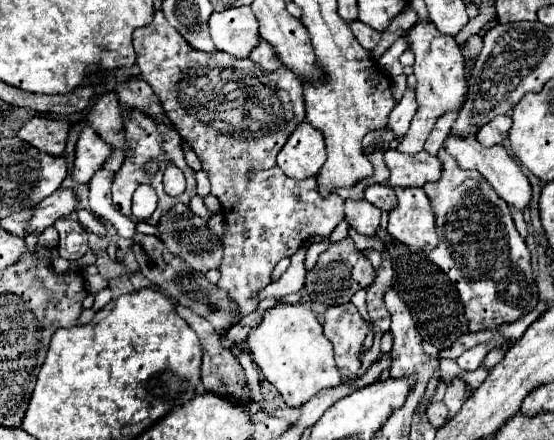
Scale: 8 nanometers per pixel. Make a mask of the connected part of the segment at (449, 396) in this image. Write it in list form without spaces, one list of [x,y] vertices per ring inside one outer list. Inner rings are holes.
[[[455,377],[450,381],[446,389],[444,402],[448,407],[448,421],[454,417],[454,415],[460,410],[464,401],[466,400],[465,394],[467,389],[467,384],[462,378]]]

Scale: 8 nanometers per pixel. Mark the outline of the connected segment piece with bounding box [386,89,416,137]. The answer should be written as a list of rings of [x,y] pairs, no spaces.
[[[406,89],[402,101],[398,101],[398,105],[394,107],[394,111],[390,113],[390,119],[388,119],[388,125],[386,127],[394,133],[394,137],[402,137],[402,135],[406,135],[408,125],[410,125],[414,113],[416,113],[414,91],[412,89]]]

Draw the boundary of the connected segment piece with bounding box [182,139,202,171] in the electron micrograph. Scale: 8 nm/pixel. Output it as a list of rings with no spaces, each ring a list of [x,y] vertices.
[[[182,139],[182,149],[184,151],[184,156],[187,165],[194,171],[201,170],[202,168],[201,161],[198,159],[193,149],[189,146],[189,144],[184,139]]]

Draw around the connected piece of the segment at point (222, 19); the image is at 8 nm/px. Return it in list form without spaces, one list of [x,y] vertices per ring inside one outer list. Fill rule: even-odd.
[[[250,7],[212,13],[208,27],[212,33],[212,41],[216,41],[216,47],[238,59],[246,59],[260,43],[258,21]]]

